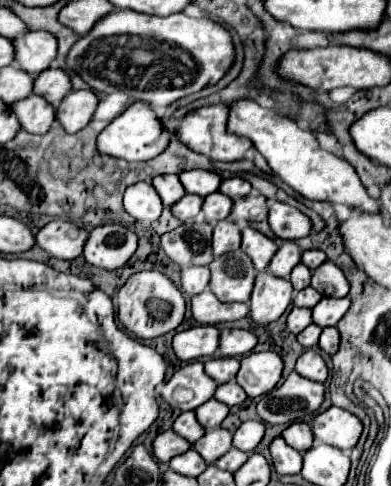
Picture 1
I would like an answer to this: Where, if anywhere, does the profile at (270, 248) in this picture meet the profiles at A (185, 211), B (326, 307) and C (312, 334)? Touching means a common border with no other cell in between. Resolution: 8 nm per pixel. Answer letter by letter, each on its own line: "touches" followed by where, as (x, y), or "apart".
A: apart
B: apart
C: apart

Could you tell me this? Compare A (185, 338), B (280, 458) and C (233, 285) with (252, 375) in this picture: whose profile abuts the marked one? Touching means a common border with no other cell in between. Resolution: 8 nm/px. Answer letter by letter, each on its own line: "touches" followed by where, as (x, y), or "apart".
A: apart
B: apart
C: apart

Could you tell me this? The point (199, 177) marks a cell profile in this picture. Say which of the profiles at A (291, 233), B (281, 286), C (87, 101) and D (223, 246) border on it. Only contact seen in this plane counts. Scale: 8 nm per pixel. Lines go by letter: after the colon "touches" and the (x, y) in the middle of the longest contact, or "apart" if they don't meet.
A: apart
B: apart
C: apart
D: apart

